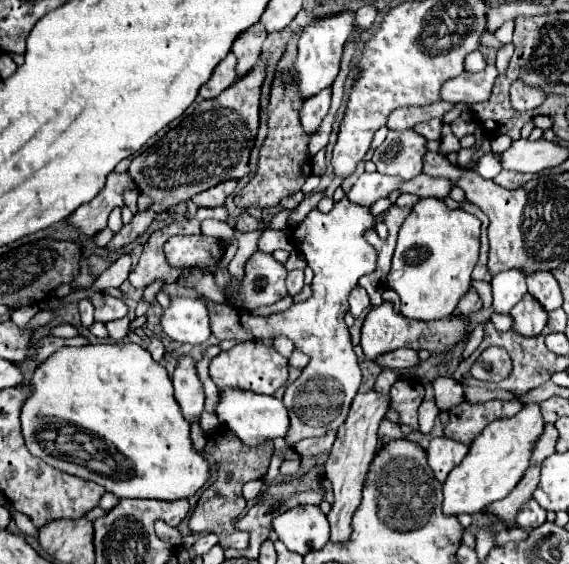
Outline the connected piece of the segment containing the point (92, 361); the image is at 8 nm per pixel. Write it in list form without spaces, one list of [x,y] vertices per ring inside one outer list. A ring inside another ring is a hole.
[[[134,342],[124,344],[88,344],[62,346],[46,362],[42,362],[30,378],[30,396],[20,414],[26,448],[32,456],[44,460],[52,468],[92,480],[118,498],[156,498],[178,500],[195,494],[210,478],[209,464],[192,448],[190,424],[182,418],[174,400],[172,380],[162,364],[154,362],[150,352]],[[60,422],[76,424],[82,430],[58,436],[34,436],[46,426]]]

